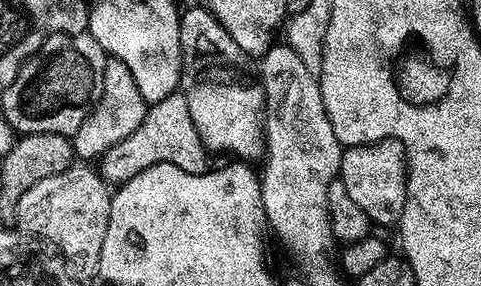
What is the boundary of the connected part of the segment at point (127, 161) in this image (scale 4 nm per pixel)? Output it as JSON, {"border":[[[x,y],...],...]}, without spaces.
{"border":[[[180,92],[164,96],[164,100],[153,103],[147,109],[144,120],[128,140],[113,146],[100,159],[100,173],[107,183],[121,184],[132,180],[144,168],[152,168],[156,164],[170,162],[176,168],[184,168],[184,172],[204,174],[208,169],[206,163],[208,149],[196,132],[196,124],[192,124],[192,112],[188,112],[188,100]]]}

